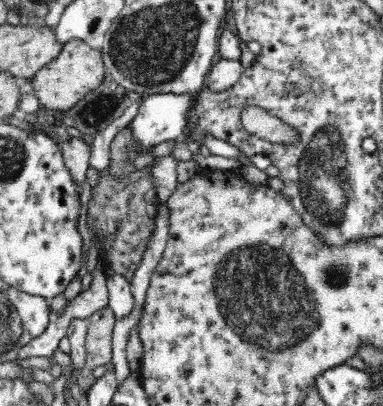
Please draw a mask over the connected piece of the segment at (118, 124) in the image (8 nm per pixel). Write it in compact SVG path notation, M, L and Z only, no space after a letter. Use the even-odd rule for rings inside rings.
M130 106L128 112L118 118L116 122L112 122L108 128L105 128L105 130L95 136L89 135L89 139L94 140L92 141L93 146L89 158L90 166L93 166L100 172L108 171L114 166L111 158L112 143L119 132L138 115L139 111L140 106Z

